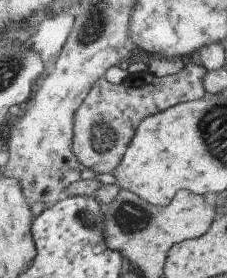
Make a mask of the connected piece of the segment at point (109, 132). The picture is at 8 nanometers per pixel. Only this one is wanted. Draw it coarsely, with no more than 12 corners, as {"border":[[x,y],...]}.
{"border":[[206,69],[103,77],[75,109],[81,168],[111,173],[145,117],[203,99]]}

